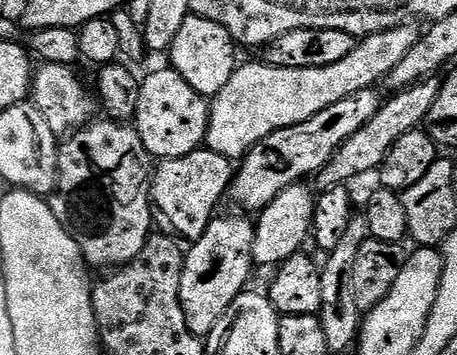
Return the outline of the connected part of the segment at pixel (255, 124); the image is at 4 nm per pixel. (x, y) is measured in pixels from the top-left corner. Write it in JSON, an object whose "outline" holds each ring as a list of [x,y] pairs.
{"outline":[[[399,23],[397,27],[391,27],[385,31],[379,31],[373,35],[365,35],[357,42],[355,49],[346,57],[342,57],[342,61],[334,61],[334,65],[322,65],[314,69],[286,69],[285,67],[272,67],[269,63],[257,61],[257,63],[248,63],[237,66],[234,74],[230,77],[230,81],[226,81],[226,85],[222,85],[222,89],[211,100],[210,110],[208,113],[208,137],[206,140],[206,147],[214,153],[222,154],[231,161],[243,160],[247,155],[249,149],[258,141],[262,141],[266,137],[270,137],[270,133],[274,133],[278,129],[286,129],[290,125],[298,125],[310,121],[310,117],[314,117],[314,113],[322,113],[322,109],[330,109],[330,105],[334,105],[334,101],[342,101],[346,97],[350,97],[354,93],[358,93],[367,87],[376,87],[380,82],[387,80],[388,74],[394,69],[394,65],[398,65],[398,61],[402,61],[402,57],[406,57],[406,53],[410,53],[410,49],[414,49],[414,45],[418,45],[422,31],[421,28],[412,27],[416,25],[409,25],[408,23]]]}

